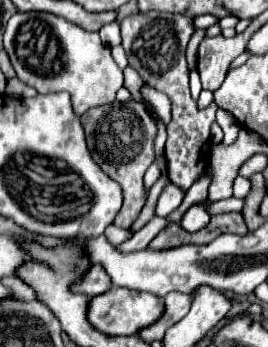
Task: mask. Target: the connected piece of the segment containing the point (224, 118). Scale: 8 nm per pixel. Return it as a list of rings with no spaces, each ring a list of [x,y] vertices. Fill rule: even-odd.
[[[217,110],[217,124],[223,128],[225,132],[225,138],[223,138],[223,144],[233,144],[237,140],[237,132],[241,130],[241,124],[237,122],[237,118],[225,110]]]

